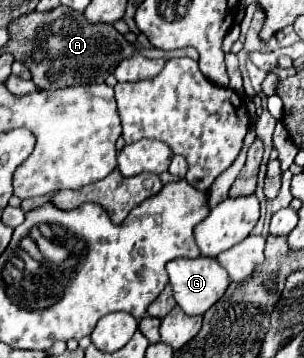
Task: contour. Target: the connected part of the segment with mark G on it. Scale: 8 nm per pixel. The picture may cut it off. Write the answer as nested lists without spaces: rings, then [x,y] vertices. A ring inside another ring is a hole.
[[[198,256],[194,260],[176,258],[166,264],[166,270],[170,276],[170,286],[174,290],[174,298],[188,316],[204,314],[210,306],[214,306],[222,298],[222,294],[226,292],[226,288],[230,284],[228,274],[222,270],[222,266],[216,262],[216,258],[206,258],[206,256]]]

